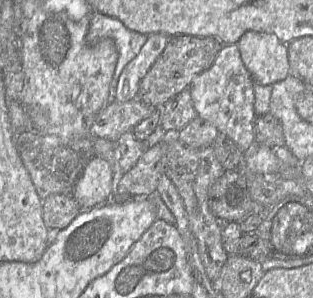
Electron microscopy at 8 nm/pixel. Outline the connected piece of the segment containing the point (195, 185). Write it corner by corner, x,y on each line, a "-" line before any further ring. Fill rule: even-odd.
167,132
162,141
167,144
166,175
182,198
202,264
212,282
220,275
229,254
223,247
223,222
211,212
208,204
208,192
225,170
215,155
213,145
203,148
185,146
178,139
178,132

